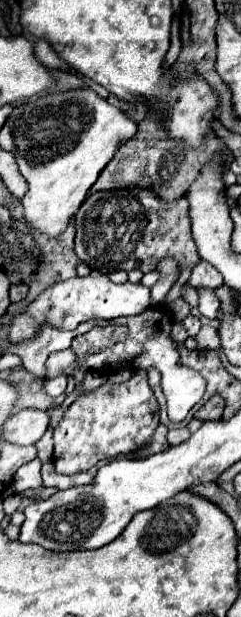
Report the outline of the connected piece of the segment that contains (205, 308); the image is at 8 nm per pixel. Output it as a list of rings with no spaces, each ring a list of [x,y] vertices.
[[[208,289],[208,291],[202,291],[198,293],[200,295],[200,313],[208,319],[218,319],[218,309],[220,309],[220,301],[214,297],[214,293]]]

